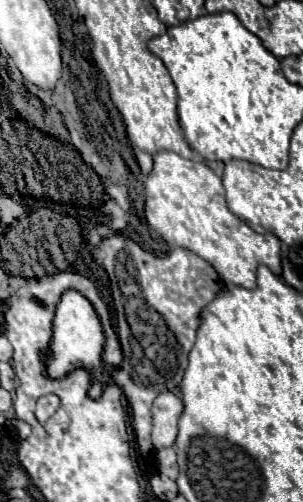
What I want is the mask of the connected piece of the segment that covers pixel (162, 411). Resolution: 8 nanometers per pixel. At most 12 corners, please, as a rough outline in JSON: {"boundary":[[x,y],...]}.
{"boundary":[[173,392],[153,402],[153,444],[175,444],[183,402]]}

